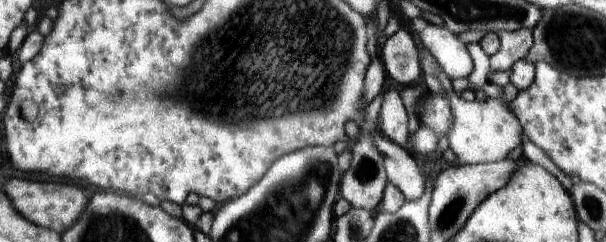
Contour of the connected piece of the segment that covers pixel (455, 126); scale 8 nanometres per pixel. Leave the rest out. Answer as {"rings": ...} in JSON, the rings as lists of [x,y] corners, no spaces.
{"rings":[[[453,93],[449,100],[452,108],[452,128],[448,130],[446,138],[450,150],[456,154],[462,165],[501,161],[526,140],[519,118],[499,100],[488,97],[486,100],[476,98],[465,101]]]}

